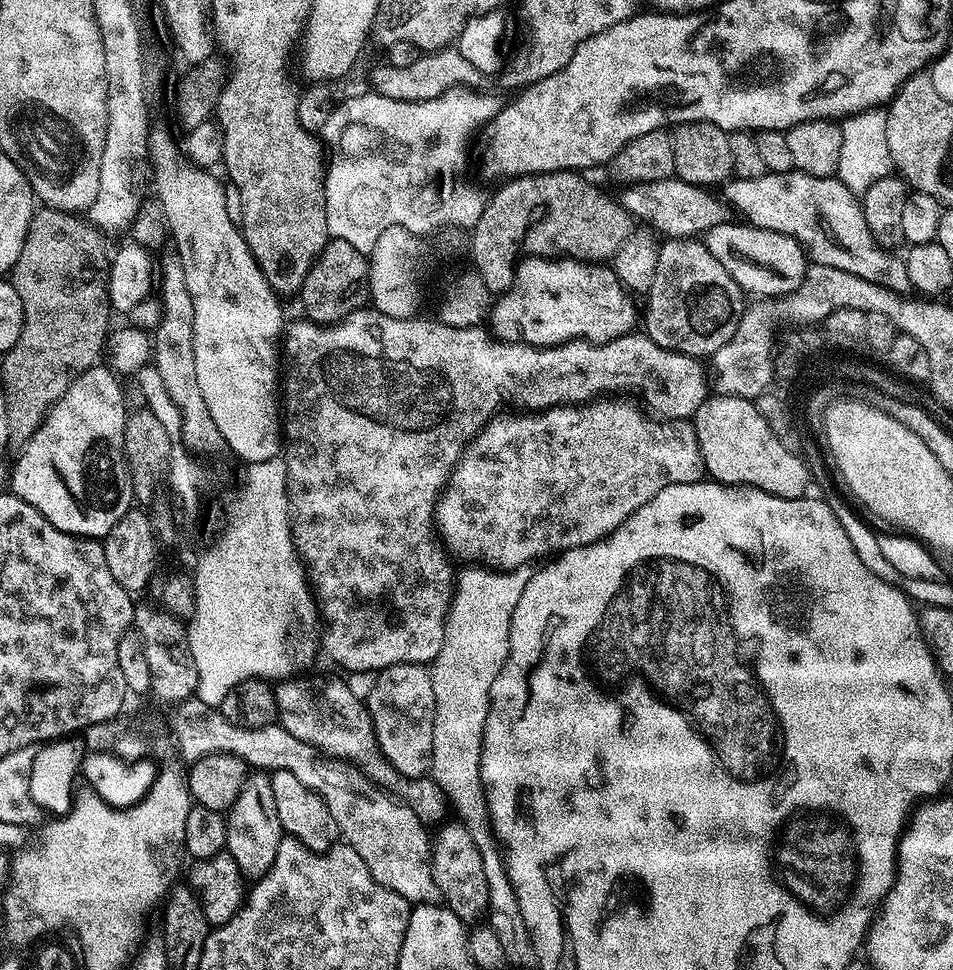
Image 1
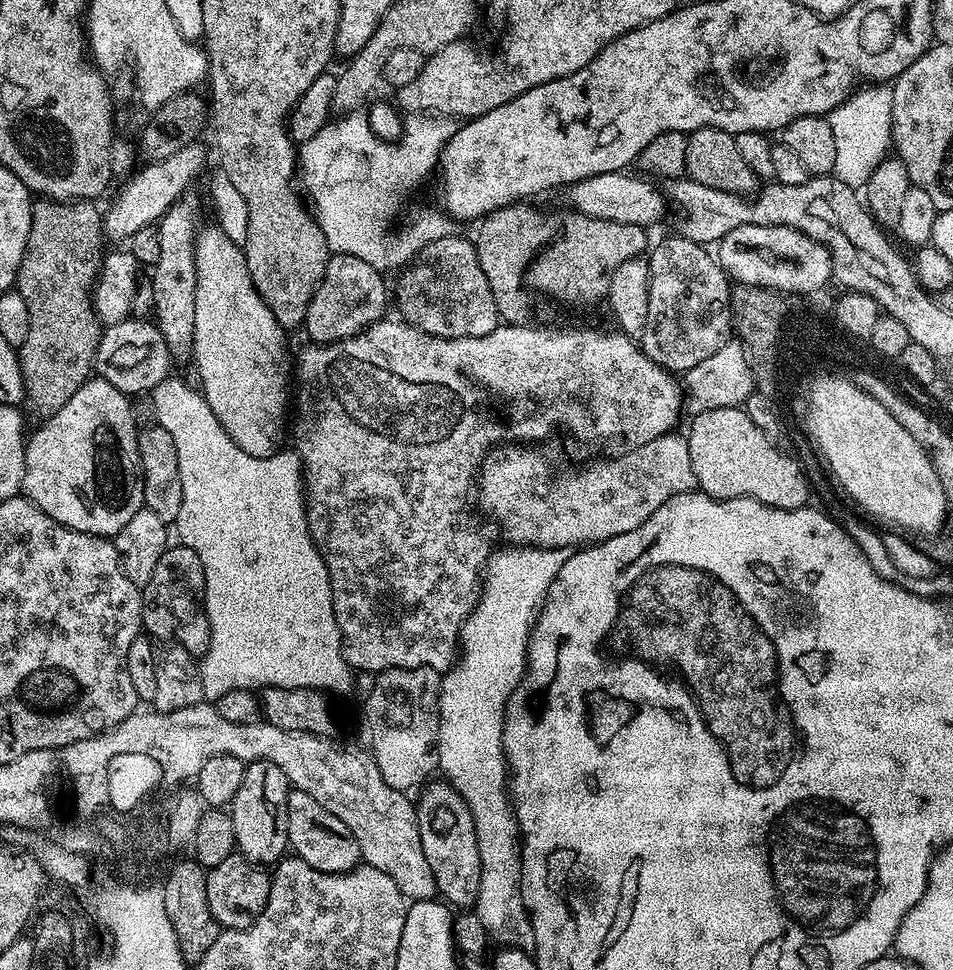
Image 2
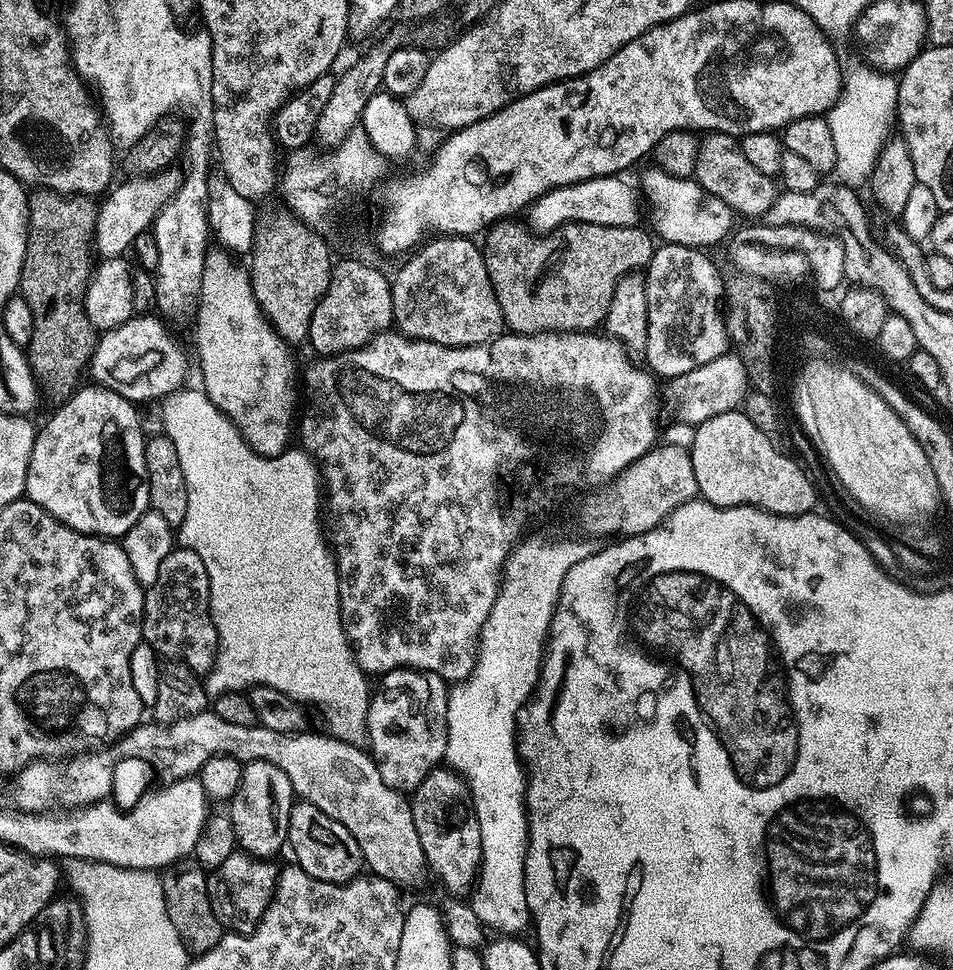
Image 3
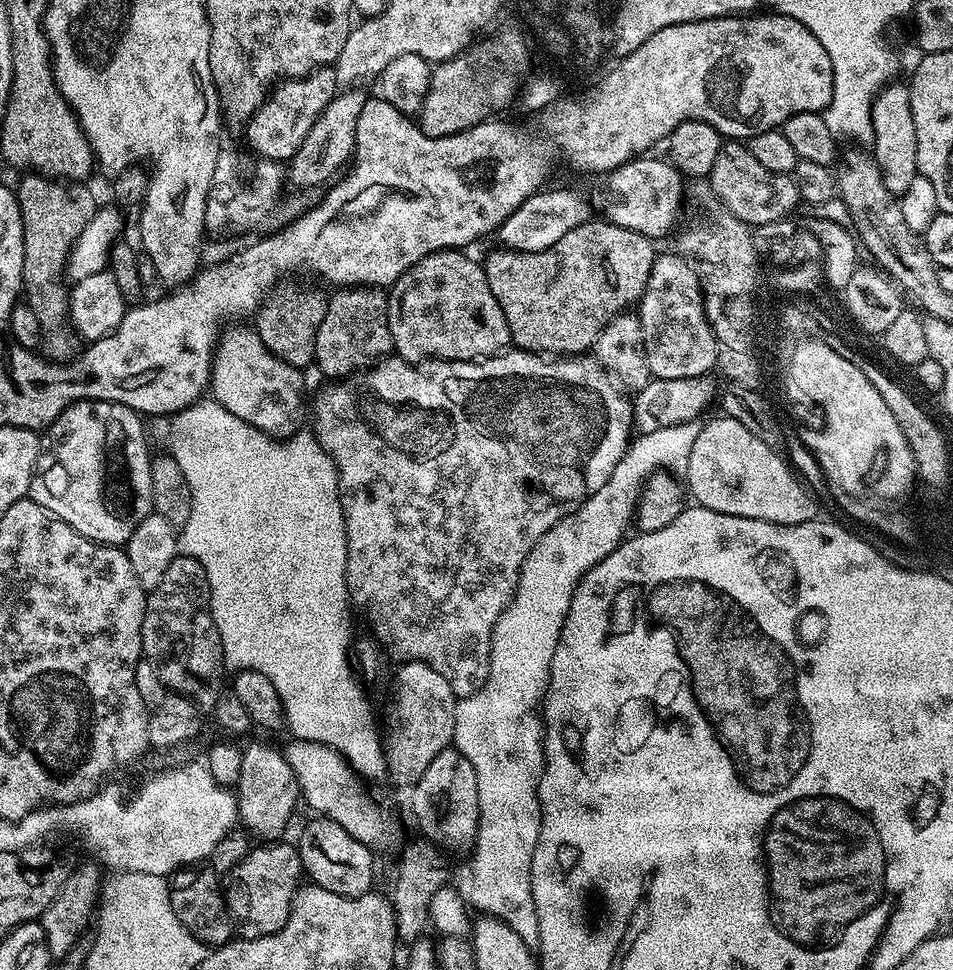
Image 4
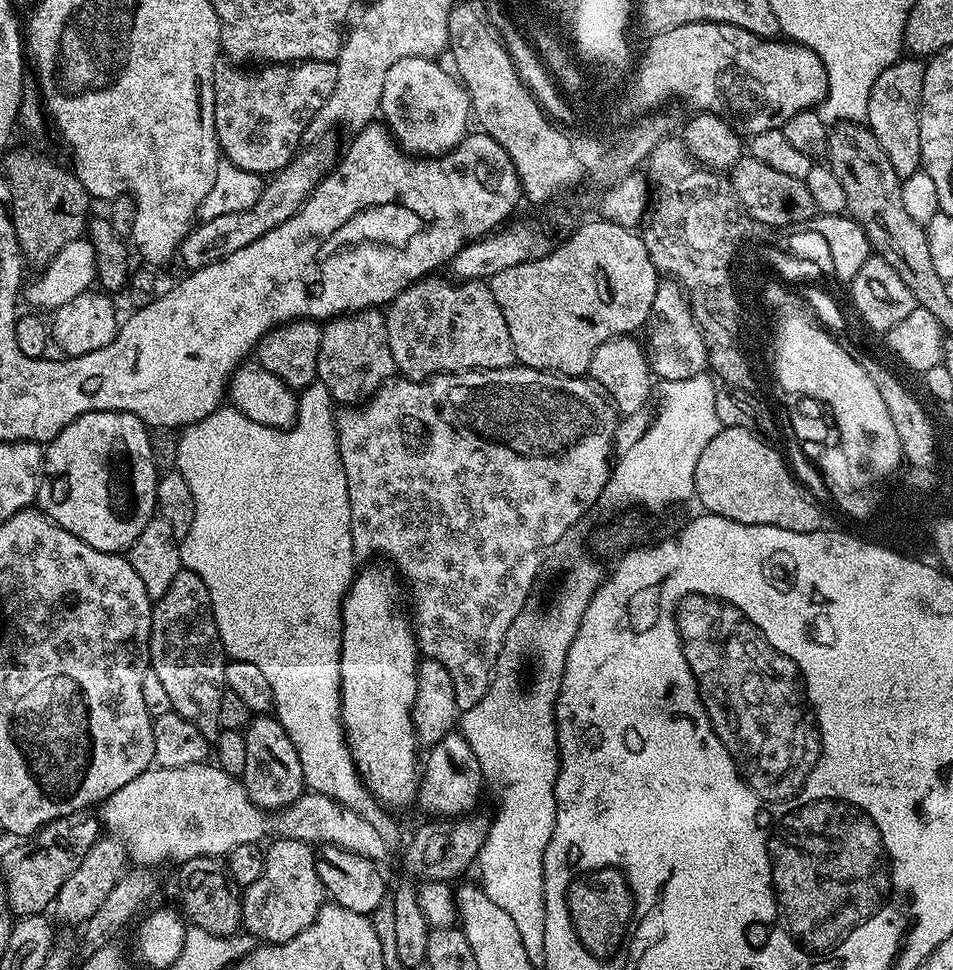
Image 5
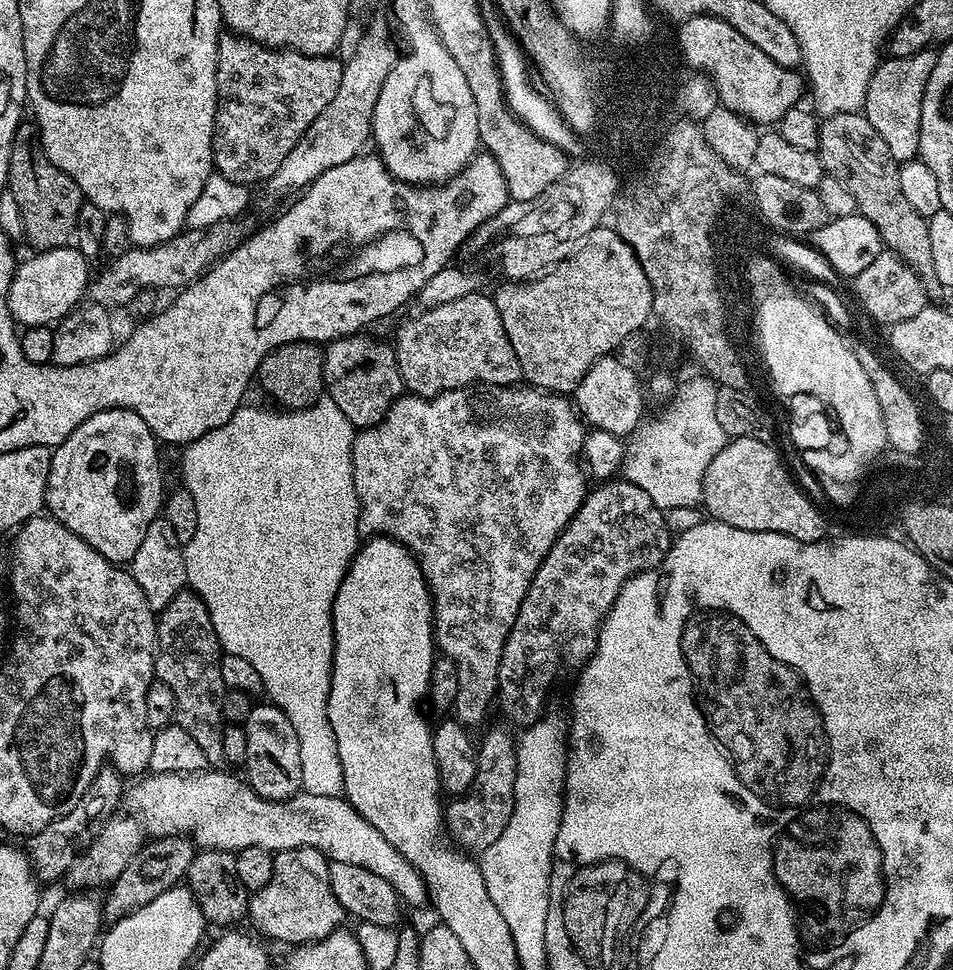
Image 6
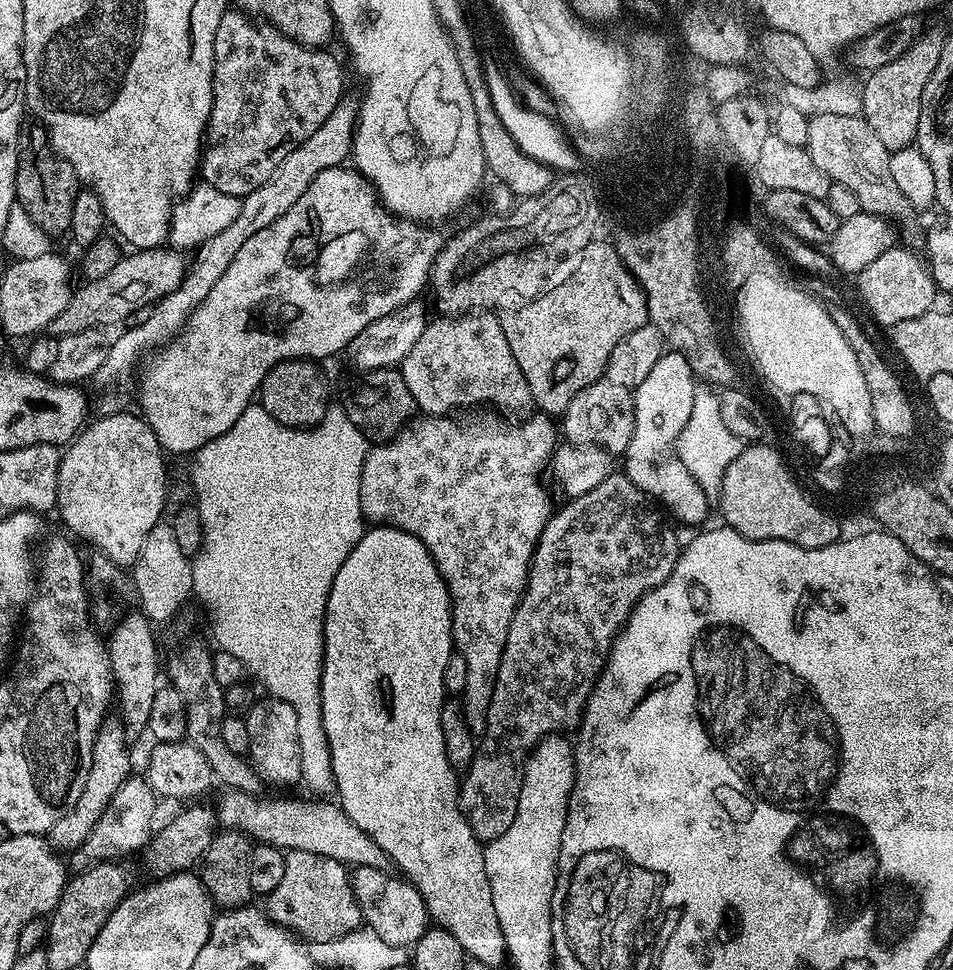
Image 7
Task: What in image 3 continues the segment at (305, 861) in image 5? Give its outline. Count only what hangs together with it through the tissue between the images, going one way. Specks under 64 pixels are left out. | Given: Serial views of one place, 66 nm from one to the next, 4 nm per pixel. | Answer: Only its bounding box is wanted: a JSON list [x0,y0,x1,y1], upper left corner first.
[208,850,278,936]

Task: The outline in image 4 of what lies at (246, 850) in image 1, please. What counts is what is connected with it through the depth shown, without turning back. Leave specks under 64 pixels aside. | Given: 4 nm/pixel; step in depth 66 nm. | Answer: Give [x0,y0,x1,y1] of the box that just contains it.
[234,744,300,842]

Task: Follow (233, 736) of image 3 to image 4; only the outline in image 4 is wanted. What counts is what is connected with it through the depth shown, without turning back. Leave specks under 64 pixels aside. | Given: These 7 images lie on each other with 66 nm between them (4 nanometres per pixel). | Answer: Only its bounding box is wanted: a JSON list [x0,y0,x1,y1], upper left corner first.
[282,739,400,853]

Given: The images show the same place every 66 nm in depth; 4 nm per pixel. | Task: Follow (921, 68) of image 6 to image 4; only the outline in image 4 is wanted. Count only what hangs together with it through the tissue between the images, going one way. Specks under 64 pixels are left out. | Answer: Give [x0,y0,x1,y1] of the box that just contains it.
[870,82,918,196]

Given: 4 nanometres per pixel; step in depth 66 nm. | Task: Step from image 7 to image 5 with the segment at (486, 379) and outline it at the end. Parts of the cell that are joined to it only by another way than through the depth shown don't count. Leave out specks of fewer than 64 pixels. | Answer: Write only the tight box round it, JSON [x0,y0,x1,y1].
[387,274,515,382]

